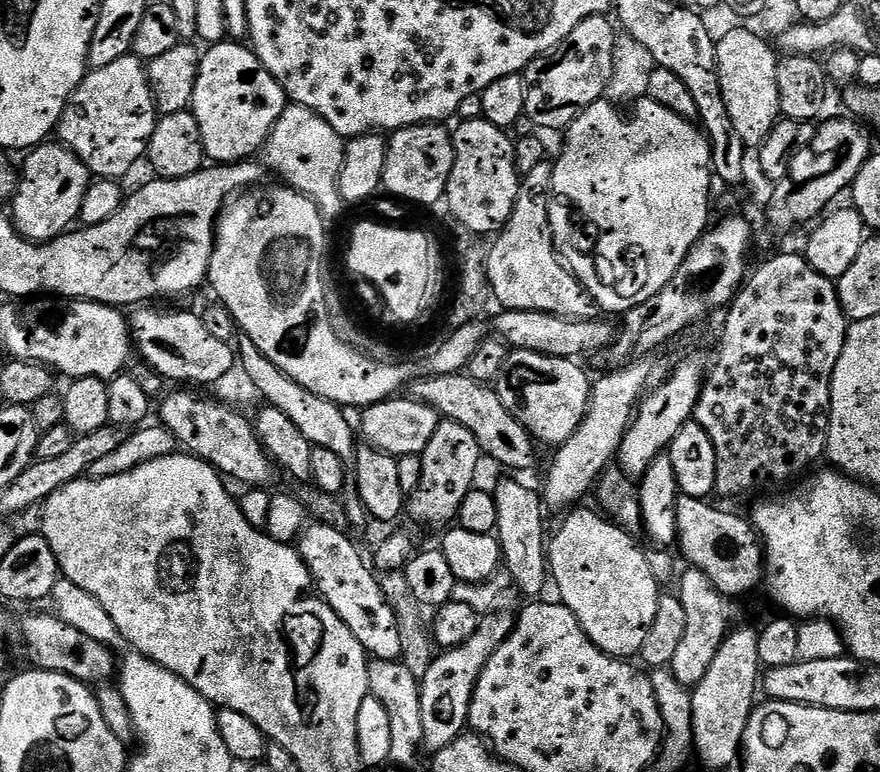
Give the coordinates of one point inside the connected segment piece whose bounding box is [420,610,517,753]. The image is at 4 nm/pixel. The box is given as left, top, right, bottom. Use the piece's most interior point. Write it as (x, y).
(446, 691)

